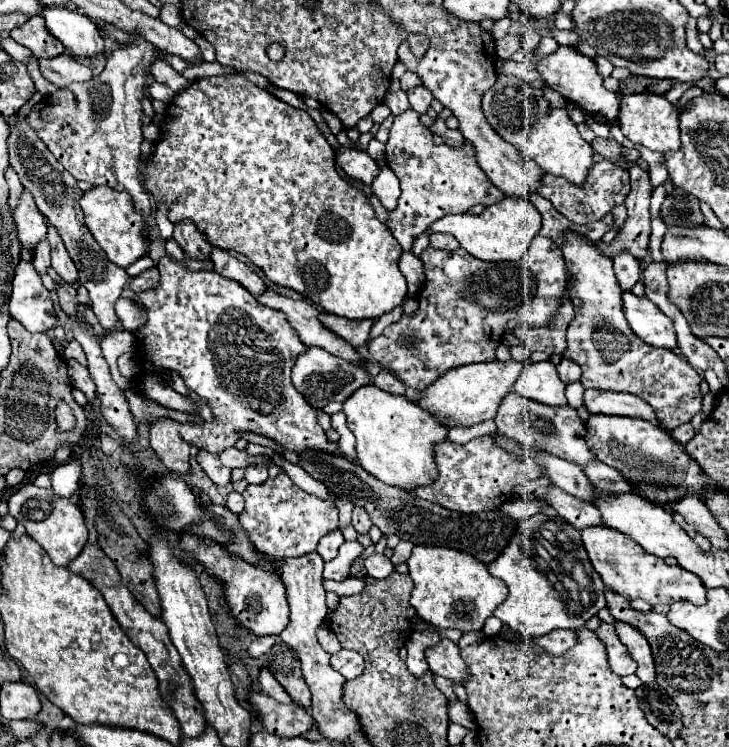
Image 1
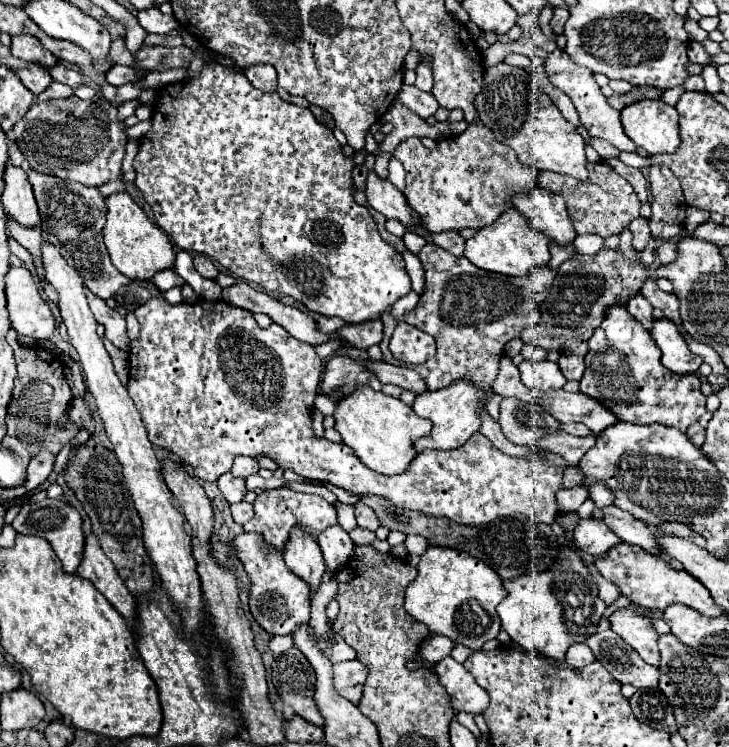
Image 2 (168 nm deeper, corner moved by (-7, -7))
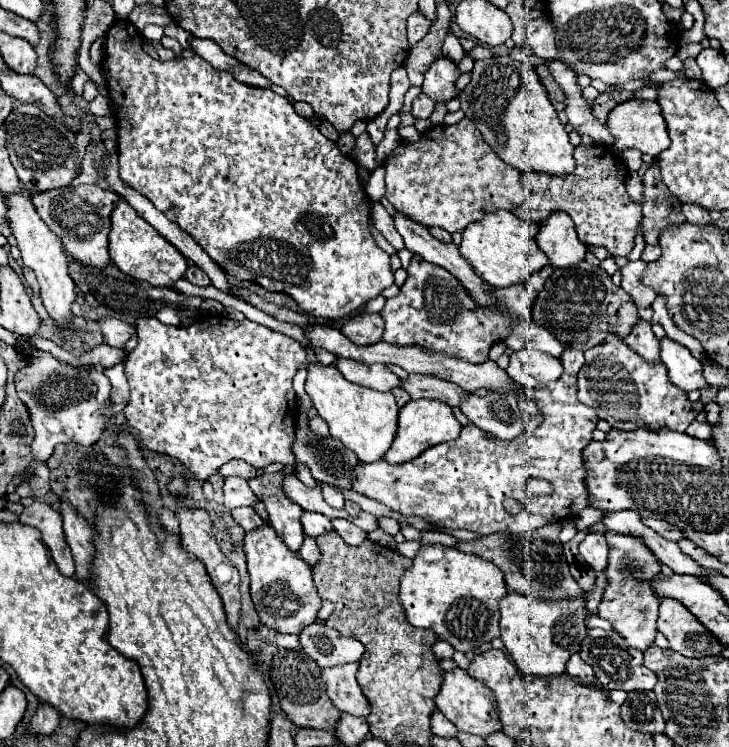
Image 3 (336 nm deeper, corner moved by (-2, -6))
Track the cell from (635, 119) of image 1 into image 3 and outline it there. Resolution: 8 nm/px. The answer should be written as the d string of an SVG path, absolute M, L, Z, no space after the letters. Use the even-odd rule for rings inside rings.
M629 99L629 101L617 105L607 117L607 129L613 135L613 149L619 153L623 153L627 149L637 149L641 153L659 155L671 143L667 129L665 129L665 119L661 115L661 107L657 101Z

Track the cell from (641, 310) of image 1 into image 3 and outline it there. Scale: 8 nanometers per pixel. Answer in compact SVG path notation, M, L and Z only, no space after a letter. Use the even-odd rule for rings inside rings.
M669 337L661 339L661 359L669 371L669 379L681 391L689 393L695 389L707 389L709 383L703 377L703 365L679 343Z

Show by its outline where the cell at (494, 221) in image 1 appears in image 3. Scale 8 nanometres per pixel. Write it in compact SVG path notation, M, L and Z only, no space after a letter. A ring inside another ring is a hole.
M495 211L491 215L485 215L477 223L471 223L463 231L459 251L473 265L477 275L481 275L489 285L511 287L525 283L533 273L549 265L547 255L537 247L537 231L537 225L525 223L511 211Z

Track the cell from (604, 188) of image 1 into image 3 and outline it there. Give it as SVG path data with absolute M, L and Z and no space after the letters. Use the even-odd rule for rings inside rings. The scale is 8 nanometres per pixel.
M593 145L593 147L575 147L575 171L569 175L541 175L539 171L527 171L521 175L523 185L529 191L529 199L517 209L517 215L525 221L531 223L545 223L547 217L555 211L563 211L567 213L573 223L575 223L575 231L577 237L585 243L585 245L603 245L611 251L611 255L627 255L633 245L635 245L635 235L637 235L637 227L641 221L641 205L635 203L627 191L625 191L625 177L627 177L627 167L621 163L621 159L617 155L611 153L609 147L603 145Z

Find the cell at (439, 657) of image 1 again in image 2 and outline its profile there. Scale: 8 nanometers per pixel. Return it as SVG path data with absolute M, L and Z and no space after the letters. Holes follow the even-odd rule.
M444 658L434 666L440 684L450 696L450 704L456 712L466 710L470 714L482 714L488 706L488 694L478 686L474 676L454 658Z

